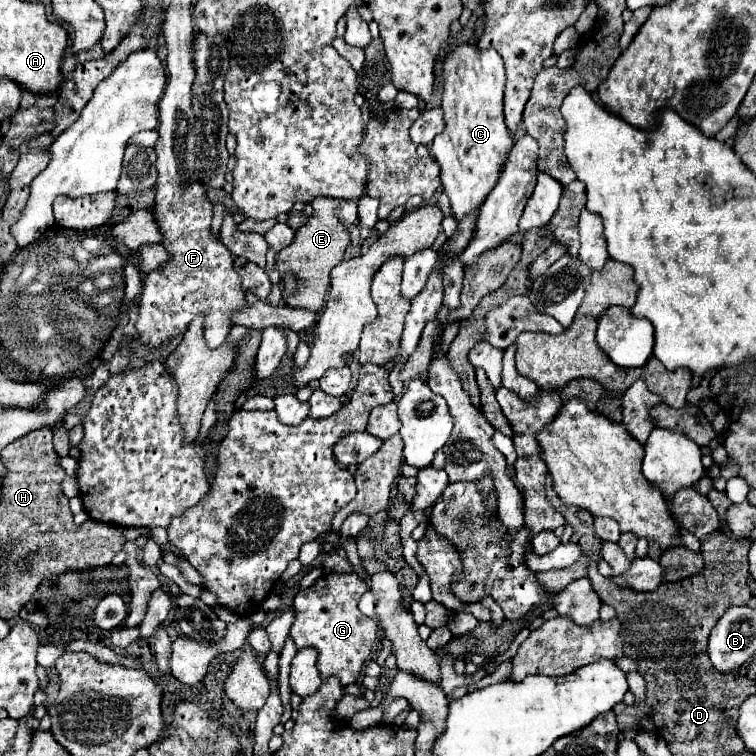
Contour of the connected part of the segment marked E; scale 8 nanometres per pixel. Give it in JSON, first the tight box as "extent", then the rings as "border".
{"extent":[276,198,350,312],"border":[[[316,198],[312,200],[314,216],[296,232],[294,242],[276,254],[276,268],[280,274],[294,274],[298,278],[298,288],[292,296],[286,296],[286,306],[304,308],[310,312],[320,312],[324,308],[326,290],[330,284],[330,270],[342,262],[344,252],[350,244],[350,234],[336,218],[334,208],[340,200],[336,198]]]}

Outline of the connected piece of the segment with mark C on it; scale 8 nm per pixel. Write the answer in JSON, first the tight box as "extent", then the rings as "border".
{"extent":[432,44,512,222],"border":[[[470,44],[454,46],[450,56],[444,60],[444,96],[442,110],[446,120],[446,130],[434,138],[432,156],[440,164],[440,180],[446,196],[450,198],[450,206],[456,222],[462,218],[476,214],[484,204],[488,192],[496,186],[500,168],[504,164],[506,154],[512,150],[512,136],[502,116],[502,96],[504,96],[504,64],[502,58],[494,50],[478,50]]]}

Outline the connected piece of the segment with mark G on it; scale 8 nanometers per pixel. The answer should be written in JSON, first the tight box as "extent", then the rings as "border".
{"extent":[290,572,378,686],"border":[[[328,572],[310,588],[300,590],[294,598],[296,618],[290,628],[290,636],[298,648],[316,648],[320,676],[334,676],[342,686],[354,684],[358,680],[364,664],[372,658],[378,640],[378,622],[373,618],[377,600],[371,590],[366,590],[366,582],[360,580],[354,572]]]}

